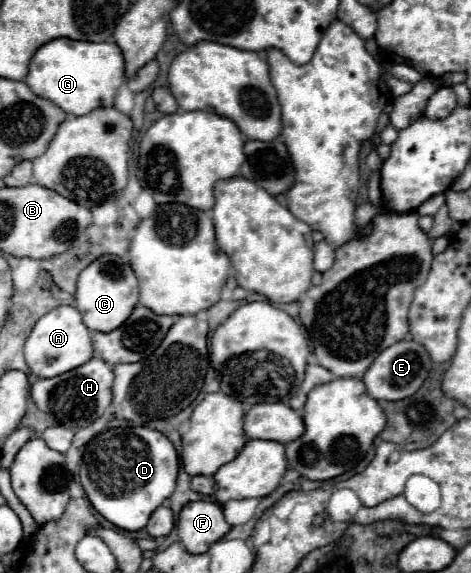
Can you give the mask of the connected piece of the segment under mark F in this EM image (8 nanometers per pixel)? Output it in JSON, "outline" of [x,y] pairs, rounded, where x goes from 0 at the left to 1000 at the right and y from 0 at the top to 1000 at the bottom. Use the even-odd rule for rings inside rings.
{"outline":[[[444,873],[397,880],[376,911],[380,942],[406,967],[431,967],[448,949],[469,942],[490,918],[473,904],[473,887]]]}

